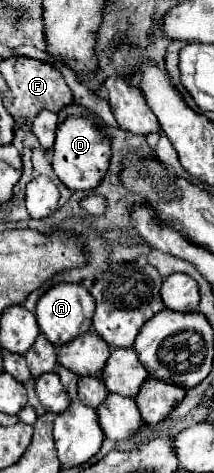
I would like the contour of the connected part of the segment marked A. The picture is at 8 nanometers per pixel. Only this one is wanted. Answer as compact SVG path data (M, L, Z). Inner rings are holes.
M60 283L50 287L38 301L36 305L36 319L38 319L38 327L42 331L42 335L46 335L46 339L50 339L50 343L54 343L54 347L66 345L70 343L74 337L84 335L92 329L92 315L94 315L94 307L96 301L90 295L88 289L84 289L82 285L74 285L74 283Z

